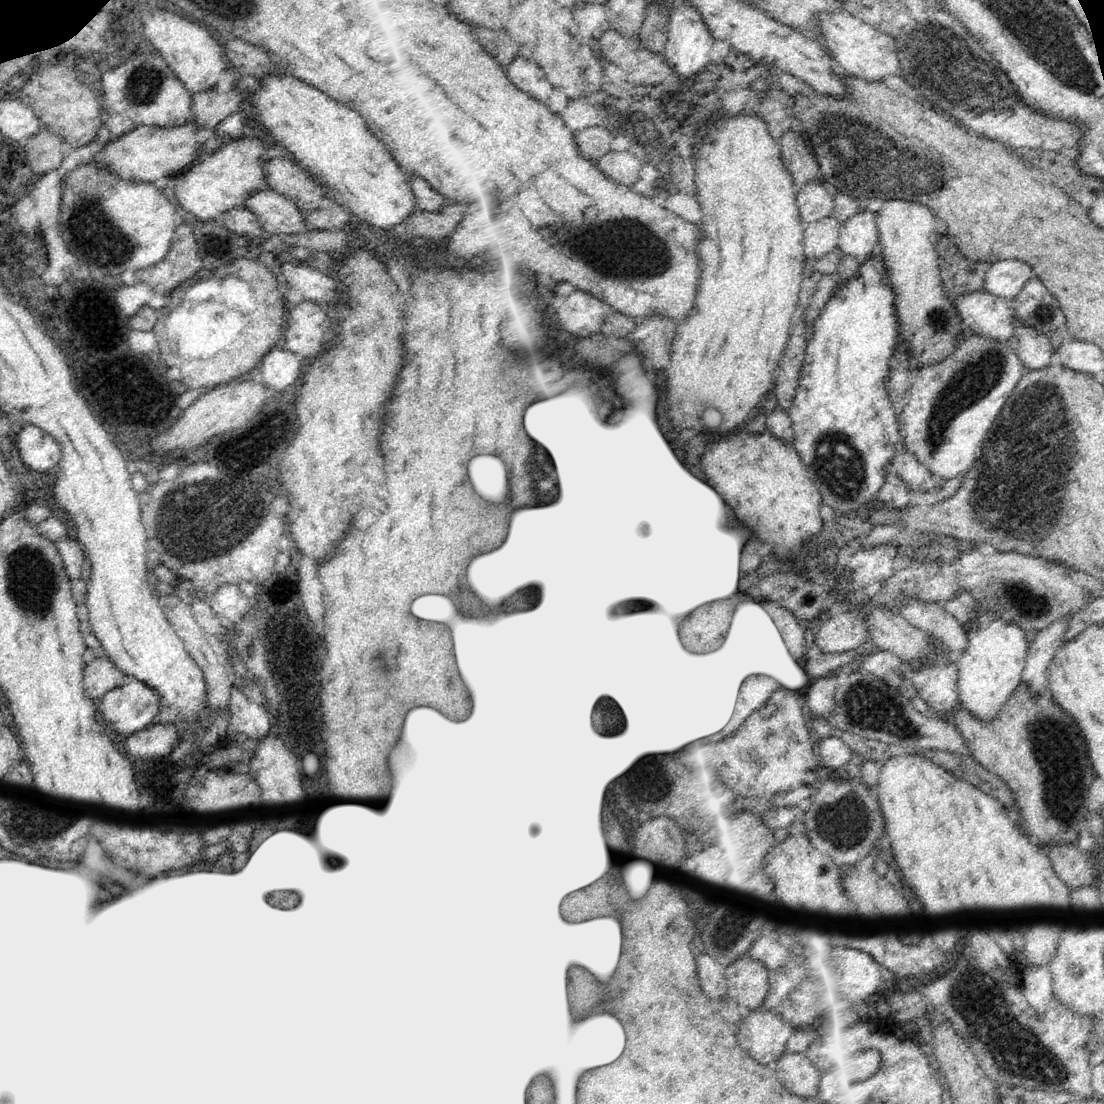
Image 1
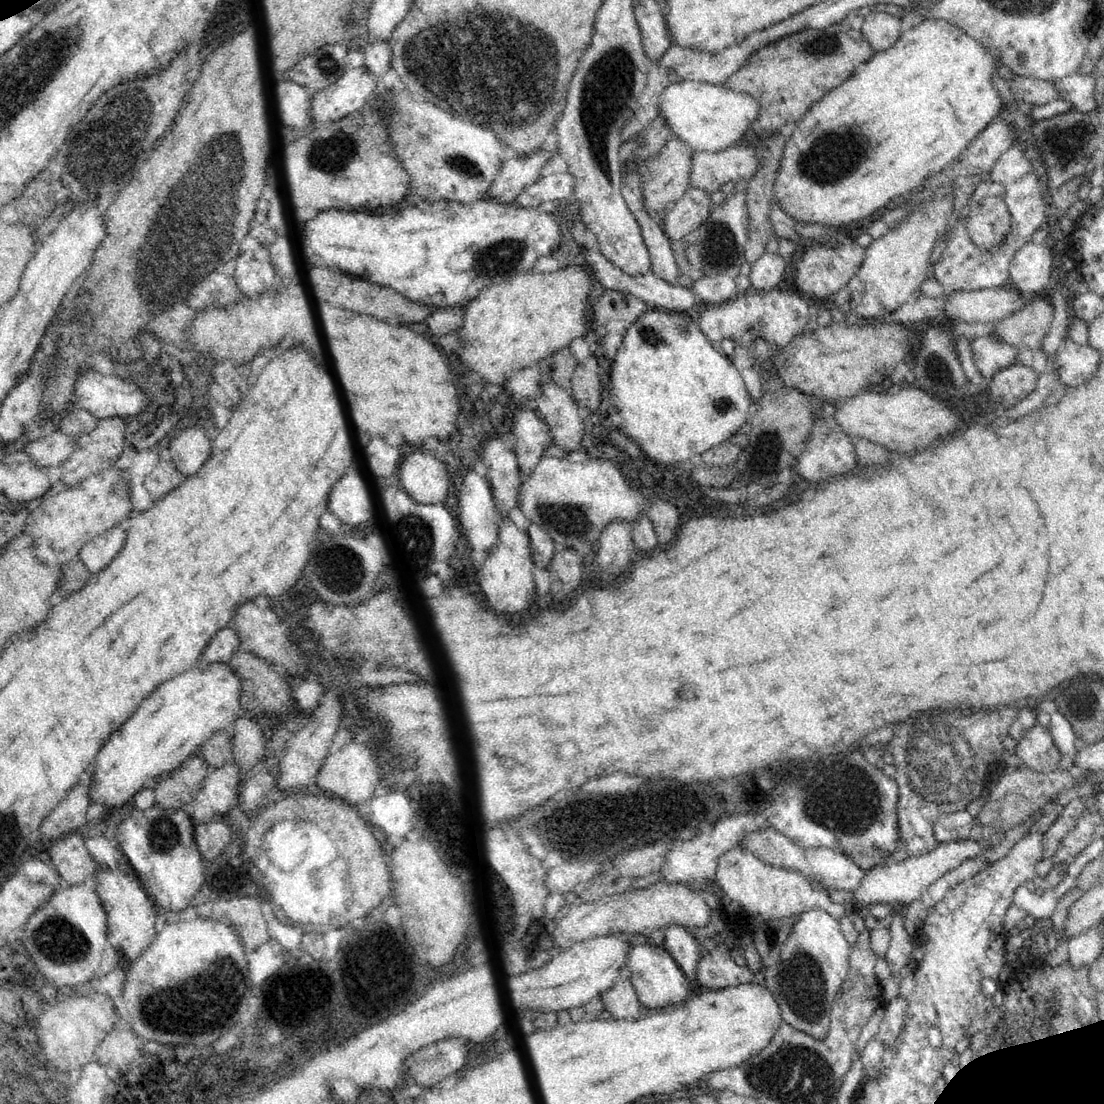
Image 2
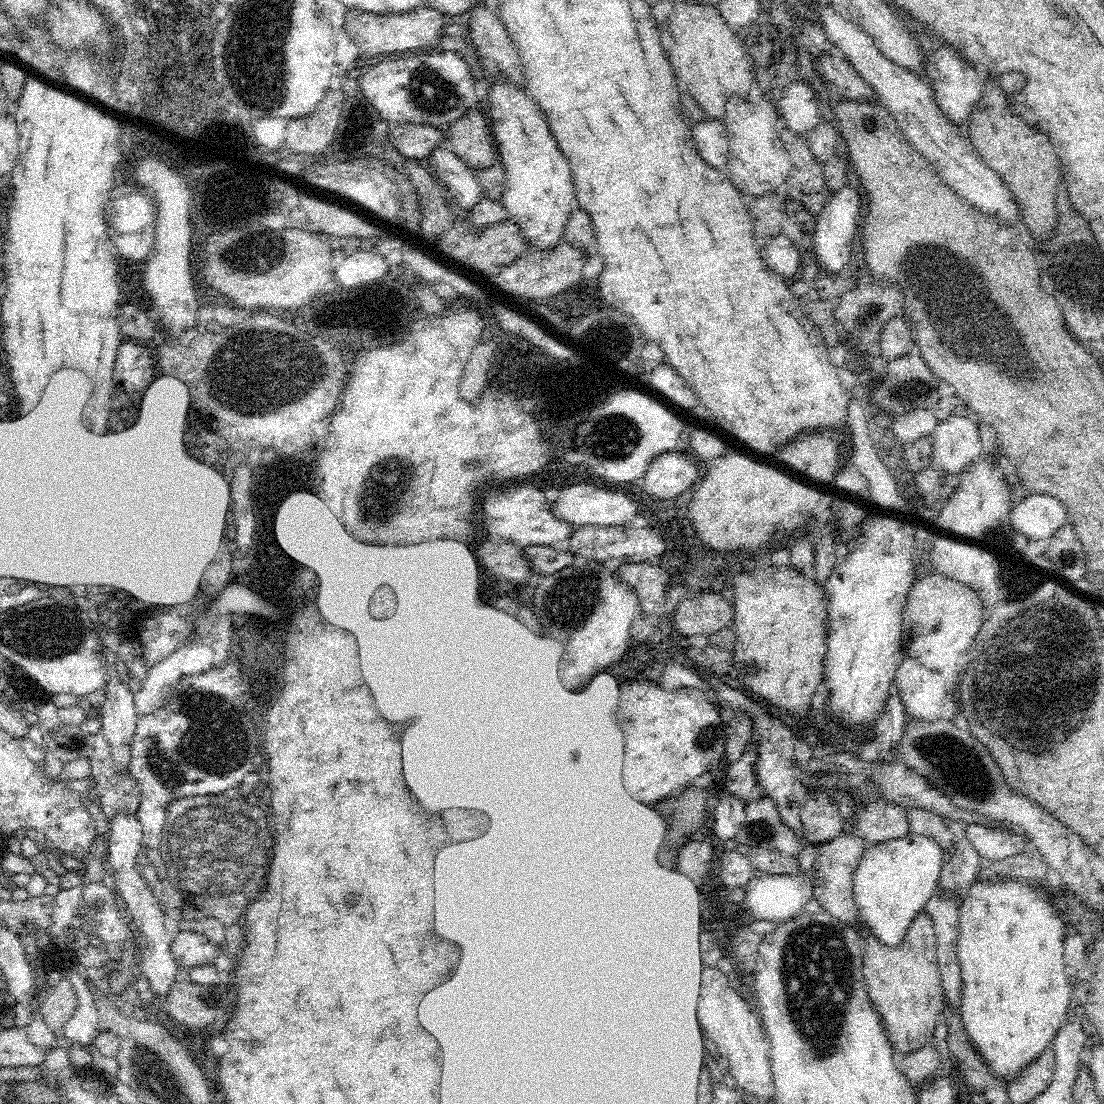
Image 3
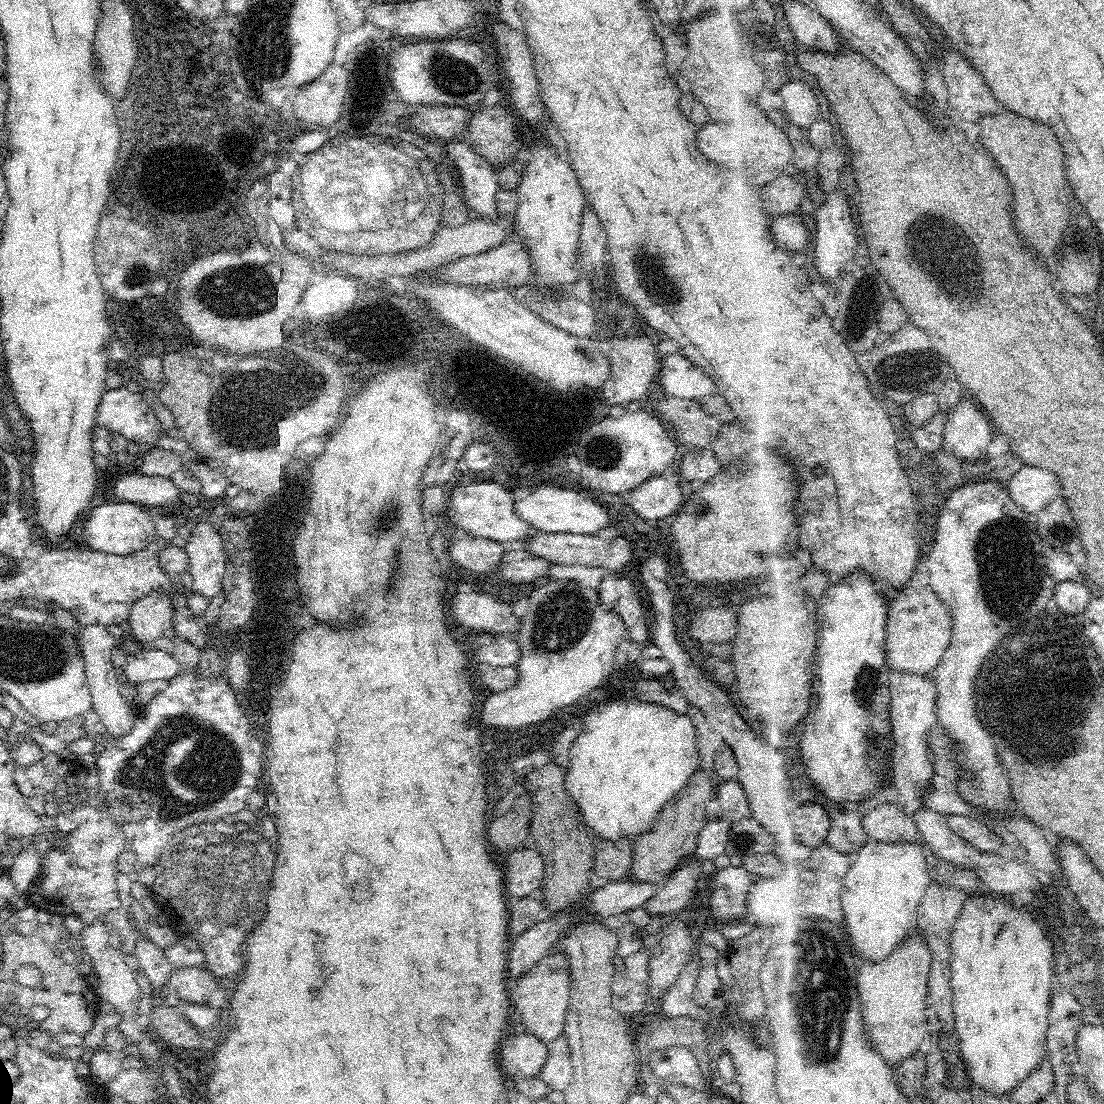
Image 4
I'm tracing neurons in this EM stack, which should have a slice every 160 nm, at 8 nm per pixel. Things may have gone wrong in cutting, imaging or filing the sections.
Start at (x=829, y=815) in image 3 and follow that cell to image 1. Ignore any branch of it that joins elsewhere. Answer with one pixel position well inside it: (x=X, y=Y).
(x=886, y=666)

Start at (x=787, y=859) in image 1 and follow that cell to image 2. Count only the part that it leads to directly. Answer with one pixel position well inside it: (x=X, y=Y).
(x=895, y=264)

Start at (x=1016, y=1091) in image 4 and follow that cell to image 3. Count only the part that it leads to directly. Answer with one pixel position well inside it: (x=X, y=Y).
(x=1039, y=1074)

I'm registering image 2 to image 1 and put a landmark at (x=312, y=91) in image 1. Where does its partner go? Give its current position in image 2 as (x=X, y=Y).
(x=77, y=776)

